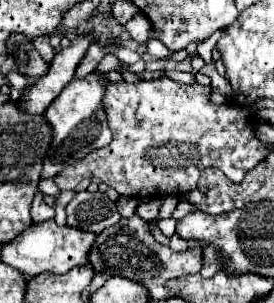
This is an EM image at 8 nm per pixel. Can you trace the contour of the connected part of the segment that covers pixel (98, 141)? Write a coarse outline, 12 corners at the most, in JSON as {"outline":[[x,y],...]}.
{"outline":[[108,76],[72,82],[46,108],[52,124],[42,178],[110,144]]}

